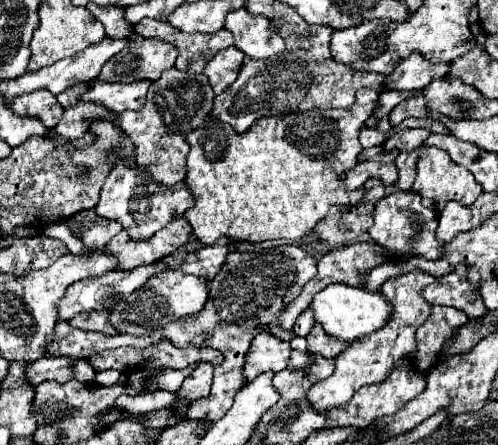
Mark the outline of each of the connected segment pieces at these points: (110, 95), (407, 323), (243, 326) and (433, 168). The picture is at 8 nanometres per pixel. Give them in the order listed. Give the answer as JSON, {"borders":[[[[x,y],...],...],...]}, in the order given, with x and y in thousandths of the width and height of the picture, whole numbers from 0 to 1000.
{"borders":[[[[193,178],[181,187],[177,204],[161,213],[165,227],[185,227],[205,240],[213,240],[225,254],[245,254],[245,249],[277,249],[293,231],[293,209],[305,187],[277,182],[277,187],[213,187],[205,178]]],[[[831,604],[823,613],[799,618],[799,622],[783,622],[779,631],[767,636],[763,654],[783,672],[783,681],[791,681],[791,708],[783,712],[783,726],[775,735],[767,735],[767,744],[755,744],[751,753],[735,757],[735,762],[715,762],[707,766],[707,775],[675,802],[675,834],[671,843],[663,843],[659,852],[635,861],[622,879],[618,879],[618,897],[622,906],[635,915],[635,924],[651,928],[667,915],[683,915],[695,901],[707,897],[707,888],[727,870],[727,865],[743,865],[743,861],[767,861],[767,852],[775,852],[775,843],[803,820],[819,820],[831,811],[831,789],[835,789],[835,766],[831,766],[831,748],[835,739],[859,717],[867,685],[855,681],[855,672],[847,667],[847,649],[863,636],[871,636],[871,618]]],[[[570,551],[526,569],[466,569],[454,578],[446,604],[426,627],[422,667],[414,676],[414,690],[386,712],[337,721],[317,744],[305,744],[297,753],[213,753],[213,748],[185,748],[185,744],[161,744],[137,730],[137,721],[120,721],[112,735],[108,771],[96,784],[96,798],[157,798],[177,807],[181,798],[213,784],[233,780],[277,780],[289,784],[305,771],[321,771],[325,762],[337,762],[349,780],[382,780],[382,766],[394,753],[410,753],[406,780],[426,780],[450,793],[450,811],[430,825],[430,861],[426,879],[414,897],[394,897],[394,906],[382,910],[378,937],[382,942],[422,942],[438,946],[462,915],[474,883],[490,870],[494,852],[486,843],[490,825],[490,798],[506,771],[506,762],[538,744],[554,753],[566,766],[586,766],[594,748],[586,739],[566,739],[558,730],[558,708],[582,685],[606,654],[606,645],[635,618],[635,582],[610,564],[598,551]]],[[[847,330],[843,335],[843,362],[835,371],[835,402],[827,416],[827,429],[835,429],[847,443],[847,461],[859,465],[863,474],[871,474],[876,483],[896,465],[900,452],[920,452],[928,461],[948,461],[960,438],[968,434],[968,420],[956,411],[952,393],[928,375],[928,371],[912,371],[904,348],[896,348],[896,339],[880,335],[880,330]]]]}

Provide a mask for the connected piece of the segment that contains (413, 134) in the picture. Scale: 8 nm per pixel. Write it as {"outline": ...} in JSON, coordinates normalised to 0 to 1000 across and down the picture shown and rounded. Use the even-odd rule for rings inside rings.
{"outline":[[[815,290],[795,299],[791,308],[783,308],[771,330],[775,335],[799,335],[799,339],[831,339],[847,326],[847,312],[855,312],[855,303],[863,303],[855,290]]]}

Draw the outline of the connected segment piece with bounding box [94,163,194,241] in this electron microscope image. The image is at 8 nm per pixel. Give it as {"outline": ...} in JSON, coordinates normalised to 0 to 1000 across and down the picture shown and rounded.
{"outline":[[[233,366],[229,384],[221,384],[201,429],[201,456],[189,474],[209,492],[237,497],[253,515],[261,537],[285,542],[301,537],[341,497],[365,488],[382,465],[390,465],[390,443],[369,407],[353,411],[349,420],[317,420],[317,411],[301,411],[293,393],[277,393],[273,375],[261,380],[253,366]]]}

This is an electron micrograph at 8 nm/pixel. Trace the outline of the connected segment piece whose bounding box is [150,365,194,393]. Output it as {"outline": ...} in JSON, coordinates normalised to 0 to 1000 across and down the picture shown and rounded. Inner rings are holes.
{"outline":[[[378,820],[373,829],[361,829],[361,834],[349,834],[349,829],[325,829],[317,834],[317,843],[301,847],[301,861],[305,865],[317,865],[317,874],[329,874],[329,879],[357,879],[357,870],[365,870],[365,856],[390,834],[390,820]]]}

